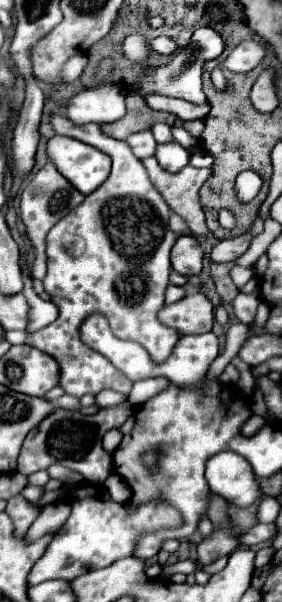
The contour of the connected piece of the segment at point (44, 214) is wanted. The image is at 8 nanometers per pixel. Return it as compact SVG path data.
M45 164L39 174L35 174L35 178L27 184L27 188L21 194L21 218L27 226L27 236L29 240L35 244L37 248L37 260L35 260L35 270L33 270L33 278L43 280L47 274L47 256L45 256L45 238L49 234L49 230L63 218L67 216L75 206L79 206L83 202L83 194L77 192L71 184L69 184L69 192L67 192L67 180L57 172L57 168L53 164Z

